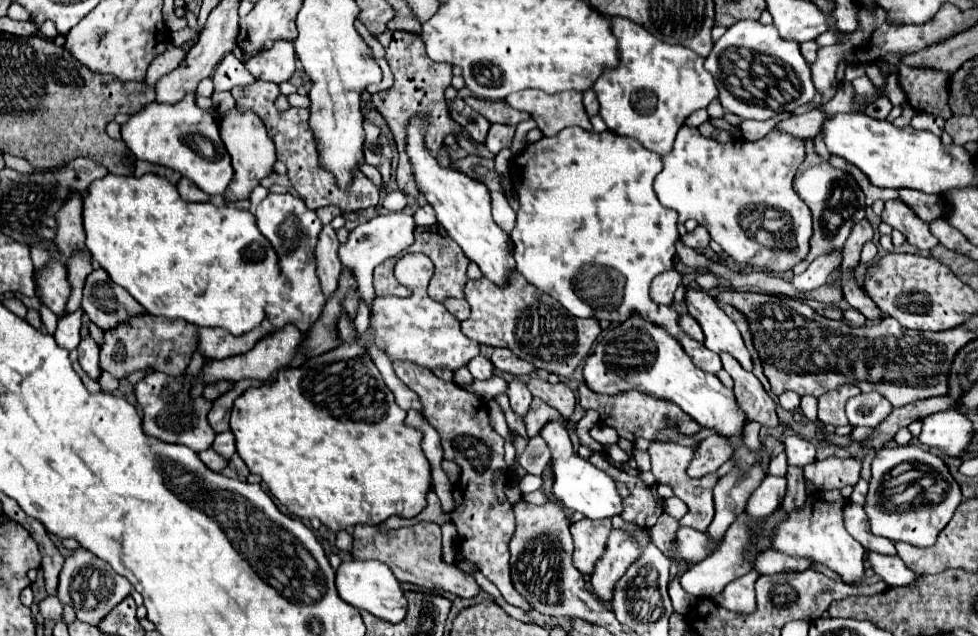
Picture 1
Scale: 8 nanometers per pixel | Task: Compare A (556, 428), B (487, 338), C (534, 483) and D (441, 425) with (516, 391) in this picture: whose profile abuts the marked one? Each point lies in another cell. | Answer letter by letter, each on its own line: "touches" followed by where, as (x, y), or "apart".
A: apart
B: apart
C: apart
D: apart

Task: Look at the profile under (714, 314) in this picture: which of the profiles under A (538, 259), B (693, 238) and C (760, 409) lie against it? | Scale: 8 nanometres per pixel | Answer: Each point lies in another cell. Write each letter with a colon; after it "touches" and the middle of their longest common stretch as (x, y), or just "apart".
A: touches (710, 350)
B: apart
C: touches (737, 361)

